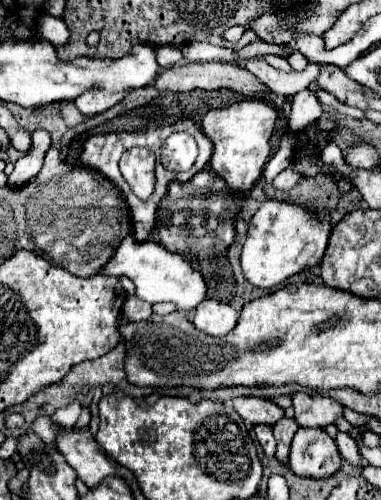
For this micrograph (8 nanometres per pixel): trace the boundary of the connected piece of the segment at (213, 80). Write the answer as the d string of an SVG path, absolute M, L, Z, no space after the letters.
M201 62L201 64L185 64L185 66L171 66L167 70L161 70L155 78L155 88L159 90L171 90L171 92L189 92L189 90L233 90L245 98L261 98L261 94L269 92L269 88L255 78L251 72L235 66L235 64L223 64L223 62Z

